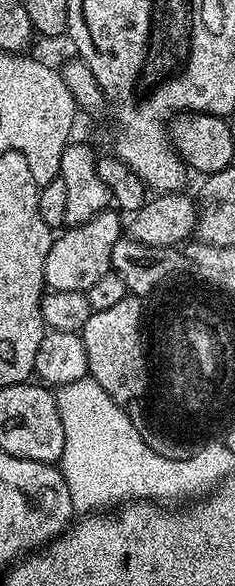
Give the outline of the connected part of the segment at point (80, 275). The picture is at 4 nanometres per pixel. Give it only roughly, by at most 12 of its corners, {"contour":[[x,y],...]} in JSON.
{"contour":[[122,215],[62,229],[45,261],[50,290],[89,291],[110,273]]}

